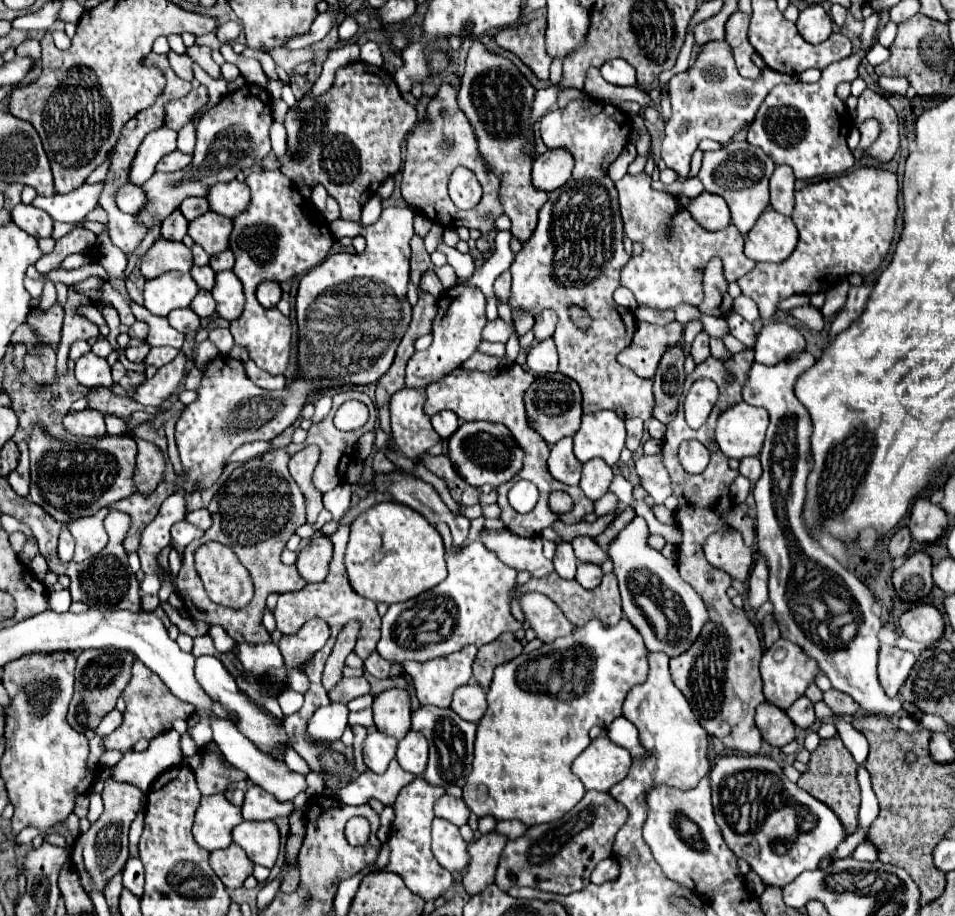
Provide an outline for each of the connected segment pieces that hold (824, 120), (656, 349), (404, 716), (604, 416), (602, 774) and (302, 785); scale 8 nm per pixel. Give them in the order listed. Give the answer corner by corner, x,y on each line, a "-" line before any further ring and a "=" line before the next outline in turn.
853,53
847,59
825,67
817,83
807,85
797,81
775,87
751,121
747,141
759,145
777,165
789,165
795,177
803,181
813,177
833,177
851,169
855,163
855,157
847,147
851,117
845,103
835,95
835,87
859,77
859,61
859,55
=
677,321
665,327
639,323
631,345
623,349
617,355
617,359
621,365
633,369
639,377
651,379
655,375
661,355
667,351
667,347
677,345
677,341
681,339
681,333
683,333
683,325
=
387,689
373,701
373,717
379,731
403,739
411,731
411,699
407,689
=
597,411
583,415
581,429
573,437
573,451
581,463
601,457
607,465
615,465
625,447
625,425
613,411
=
599,735
573,761
573,771
585,789
609,791
615,783
627,777
631,755
627,749
615,745
607,735
=
213,719
211,721
211,727
213,727
213,741
217,743
217,747
221,749
221,753
225,755
225,759
233,767
245,771
249,775
249,781
253,781
255,785
259,785
265,791
269,791
275,799
279,799
281,803
285,803
285,801
293,801
295,795
307,791
305,775
299,775
295,771
289,771
285,763
275,761
275,759
269,759
269,755
257,751
257,747
249,739
245,739
245,735
241,735
237,731
237,727
229,719

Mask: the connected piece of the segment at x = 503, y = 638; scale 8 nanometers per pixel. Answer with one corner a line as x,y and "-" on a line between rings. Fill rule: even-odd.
513,633
499,635
499,639
495,639
493,643
483,645
473,663
475,681
487,691
491,685
491,679
493,679
493,669
501,663
515,659
521,651
523,651
523,645

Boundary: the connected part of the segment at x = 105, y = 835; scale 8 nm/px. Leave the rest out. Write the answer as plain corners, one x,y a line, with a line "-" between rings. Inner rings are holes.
107,779
101,797
103,797
103,805
105,805
103,815
89,827
87,833
81,833
77,837
77,841
73,843
73,853
71,853
71,863
81,879
83,889
87,889
87,891
91,891
91,889
103,891
103,887
119,871
119,867
123,867
127,863
129,825
141,811
145,793
139,791
139,787
135,787
131,783
115,783
115,779

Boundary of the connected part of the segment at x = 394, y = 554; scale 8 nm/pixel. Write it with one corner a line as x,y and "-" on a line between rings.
397,501
377,503
353,519
343,563
355,593
387,605
413,599
447,577
441,535
423,515

